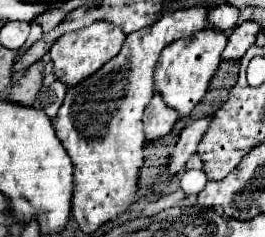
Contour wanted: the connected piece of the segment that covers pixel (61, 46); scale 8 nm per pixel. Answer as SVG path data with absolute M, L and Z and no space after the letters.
M95 21L93 25L65 33L49 51L49 57L53 61L53 75L57 81L65 83L65 87L75 87L95 71L99 71L109 59L113 59L125 43L125 33L119 27L113 27L113 23Z

